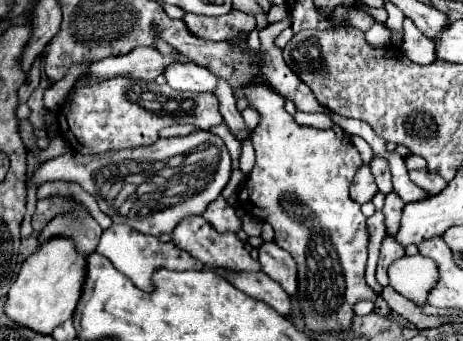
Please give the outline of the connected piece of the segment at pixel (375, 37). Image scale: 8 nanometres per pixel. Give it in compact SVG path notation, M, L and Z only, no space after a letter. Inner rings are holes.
M375 23L365 31L365 39L371 47L385 47L389 45L389 31L381 23Z

